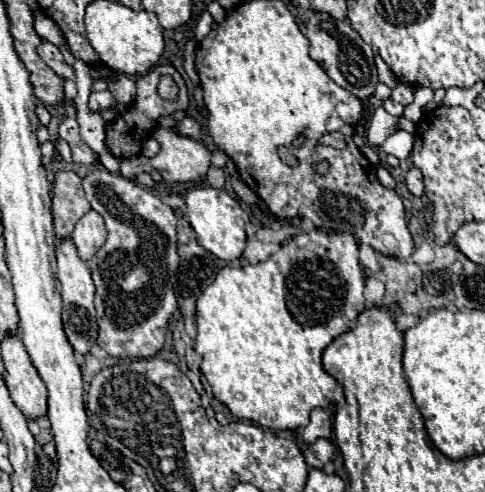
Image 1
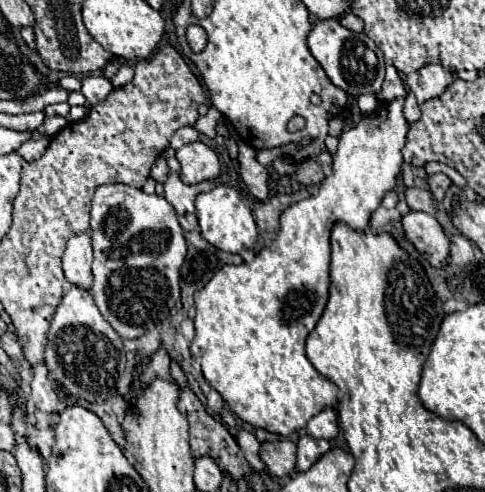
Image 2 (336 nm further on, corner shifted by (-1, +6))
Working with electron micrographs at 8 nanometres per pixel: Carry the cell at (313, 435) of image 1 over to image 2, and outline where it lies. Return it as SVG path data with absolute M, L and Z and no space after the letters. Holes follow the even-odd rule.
M324 409L308 421L308 435L314 439L334 439L338 433L338 419L334 409Z

